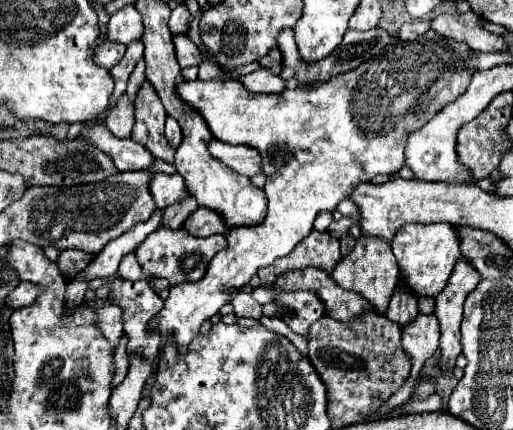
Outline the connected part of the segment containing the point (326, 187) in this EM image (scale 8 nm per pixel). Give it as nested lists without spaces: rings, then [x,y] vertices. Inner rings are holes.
[[[428,30],[412,42],[396,42],[396,52],[390,50],[378,58],[372,58],[352,72],[340,74],[326,84],[316,84],[312,90],[296,88],[284,90],[284,94],[256,94],[246,90],[238,80],[184,80],[178,84],[178,98],[204,118],[210,132],[218,140],[228,144],[250,144],[262,152],[262,170],[268,178],[264,184],[268,214],[260,226],[240,226],[230,230],[226,234],[228,248],[212,258],[208,274],[200,282],[172,286],[164,308],[152,320],[152,328],[158,328],[162,336],[172,332],[178,350],[184,352],[190,340],[198,334],[202,322],[212,318],[224,304],[230,302],[226,292],[232,288],[240,290],[258,268],[270,266],[276,258],[290,254],[292,248],[308,236],[320,210],[334,210],[340,200],[350,196],[356,184],[370,182],[376,174],[396,174],[404,166],[404,146],[408,136],[420,130],[424,122],[434,118],[446,104],[454,102],[466,90],[472,72],[464,70],[462,56],[468,50],[470,48],[464,42],[456,42]]]

